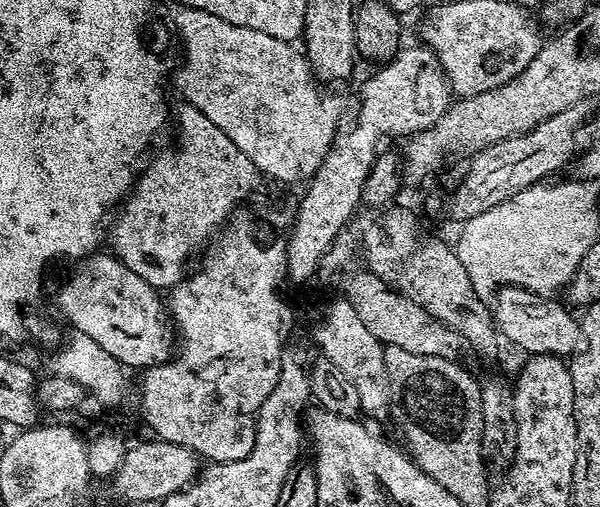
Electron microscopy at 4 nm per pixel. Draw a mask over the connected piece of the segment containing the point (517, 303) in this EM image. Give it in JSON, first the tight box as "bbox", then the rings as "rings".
{"bbox":[492,286,580,355],"rings":[[[501,286],[492,300],[497,331],[507,343],[512,342],[527,355],[571,355],[580,342],[579,321],[562,302],[561,305],[554,300],[518,286]]]}

